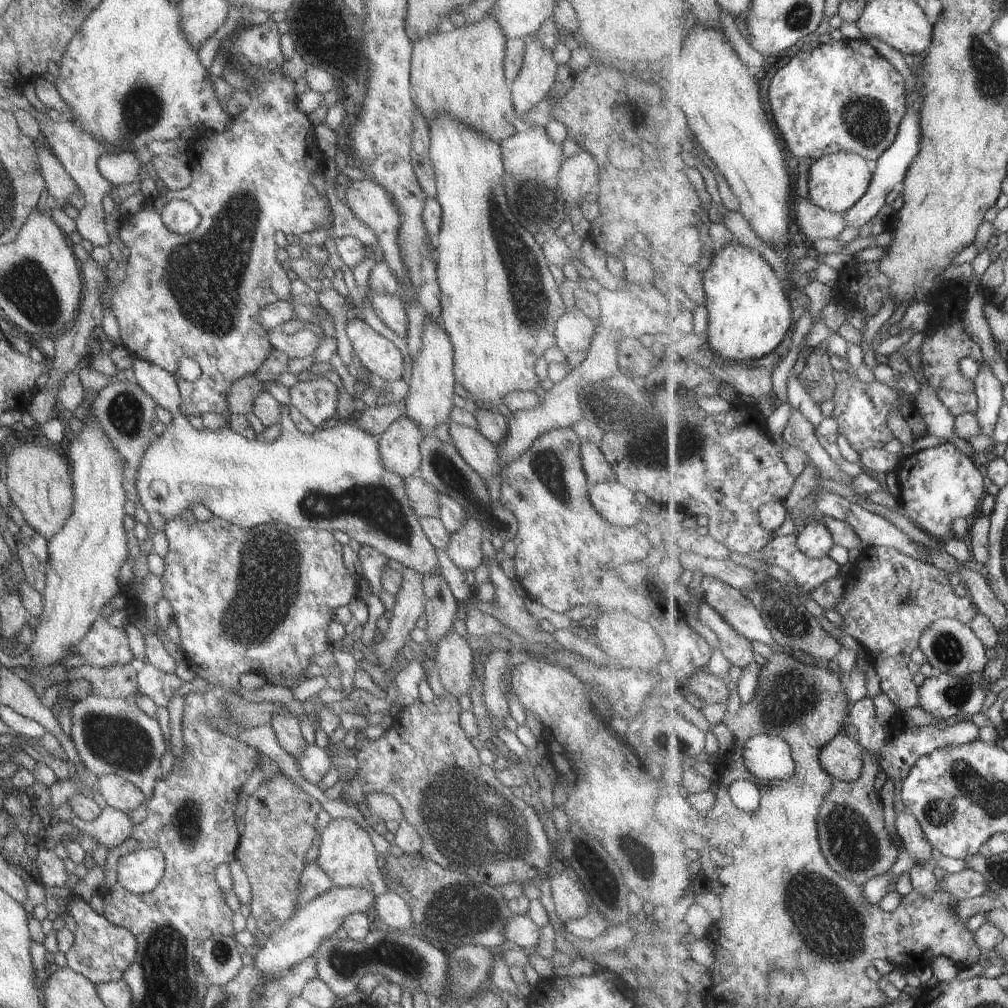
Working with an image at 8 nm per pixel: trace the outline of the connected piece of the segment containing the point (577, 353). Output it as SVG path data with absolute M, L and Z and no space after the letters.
M575 306L565 307L554 323L554 346L565 356L564 364L573 369L585 358L595 332L594 321Z

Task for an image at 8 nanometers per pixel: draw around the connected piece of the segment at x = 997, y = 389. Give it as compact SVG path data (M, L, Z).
M983 360L980 365L979 376L975 378L976 396L979 398L979 410L975 413L983 435L993 436L999 414L1003 404L1006 402L1004 398L1004 385L997 378L997 374L993 372L993 366L989 364L989 360Z

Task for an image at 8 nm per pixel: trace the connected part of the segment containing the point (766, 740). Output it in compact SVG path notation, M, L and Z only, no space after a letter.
M763 731L762 734L750 736L744 751L746 768L760 780L790 780L796 774L791 746L779 734Z

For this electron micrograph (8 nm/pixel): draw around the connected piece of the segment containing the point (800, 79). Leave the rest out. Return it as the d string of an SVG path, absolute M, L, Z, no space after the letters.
M842 38L812 51L803 48L792 59L776 65L771 74L773 80L765 88L766 102L795 159L817 161L825 154L842 151L859 154L867 161L878 161L896 142L907 107L905 78L867 40Z

